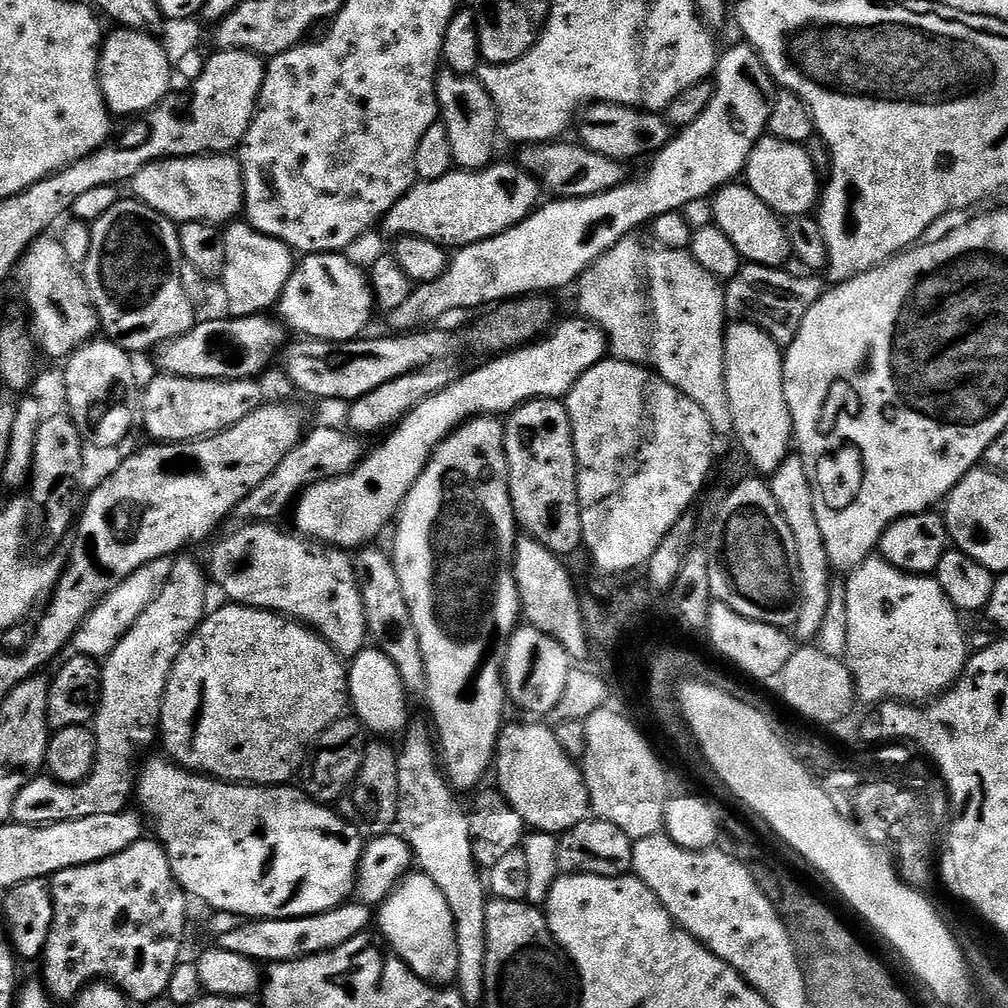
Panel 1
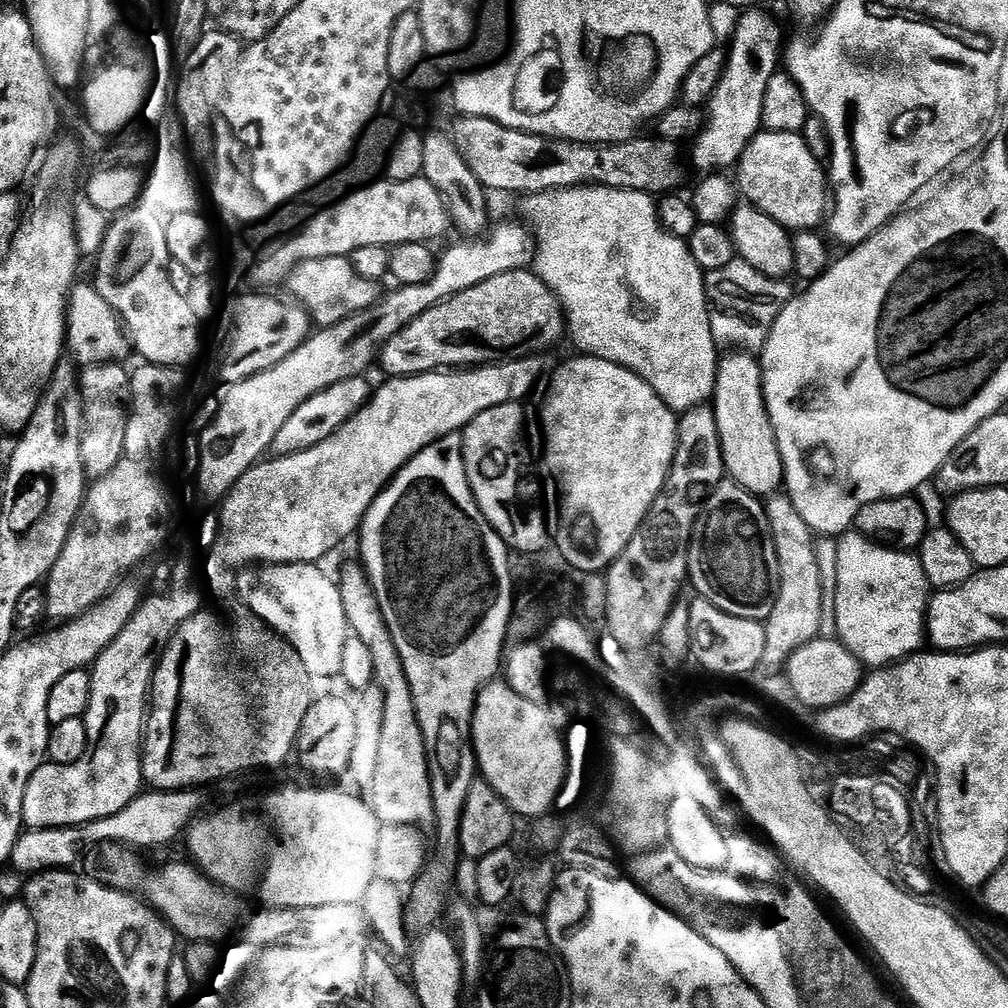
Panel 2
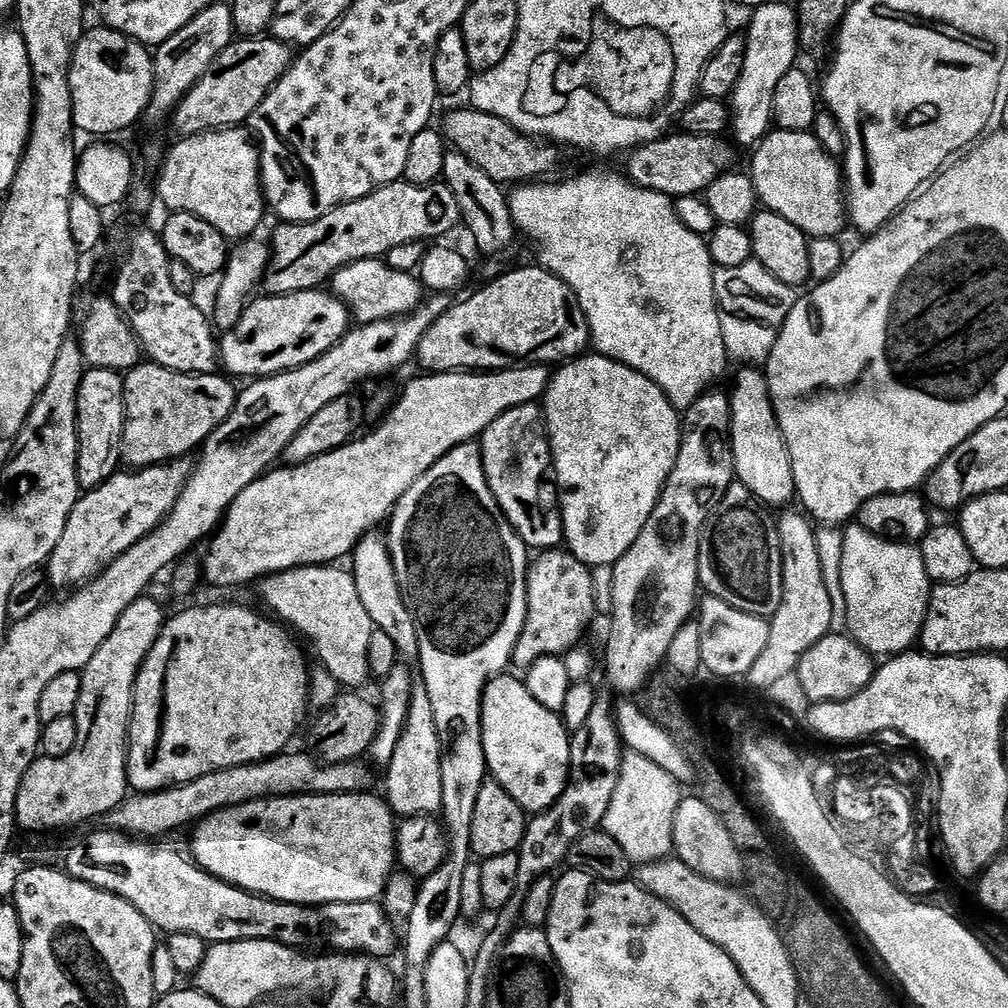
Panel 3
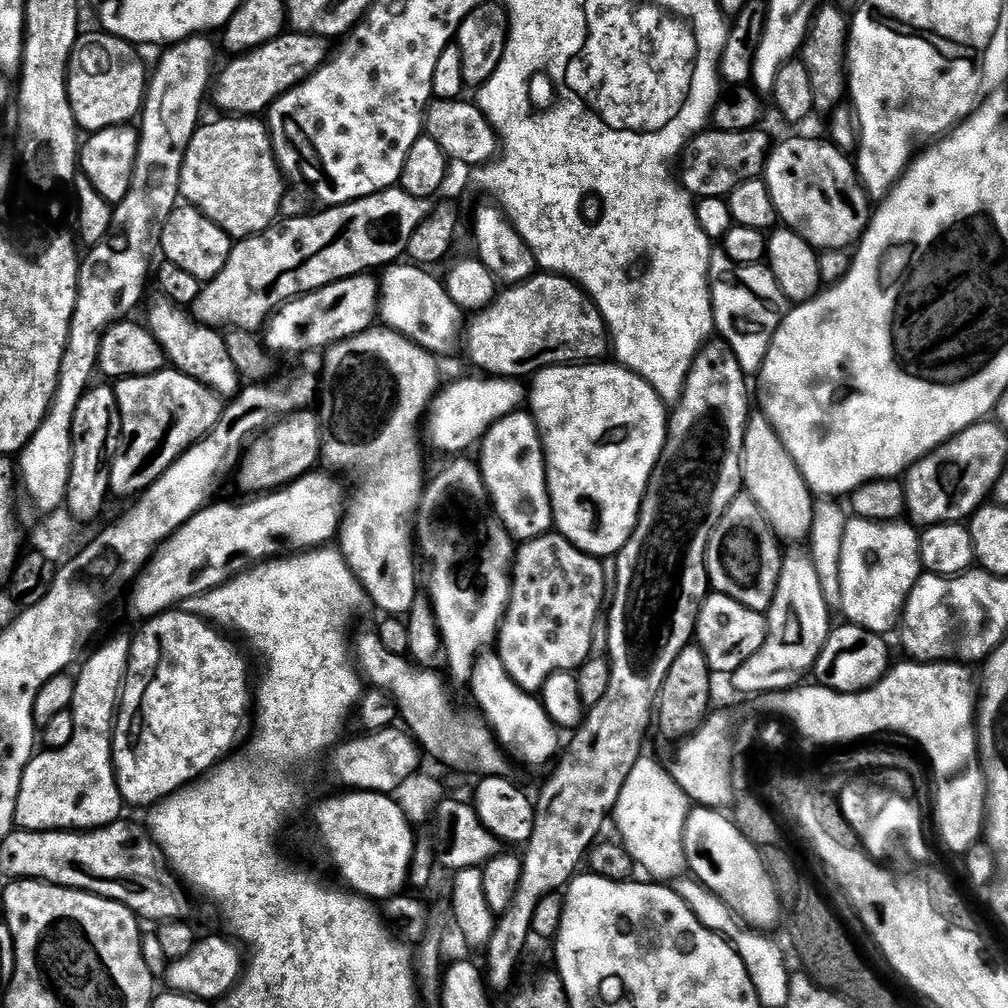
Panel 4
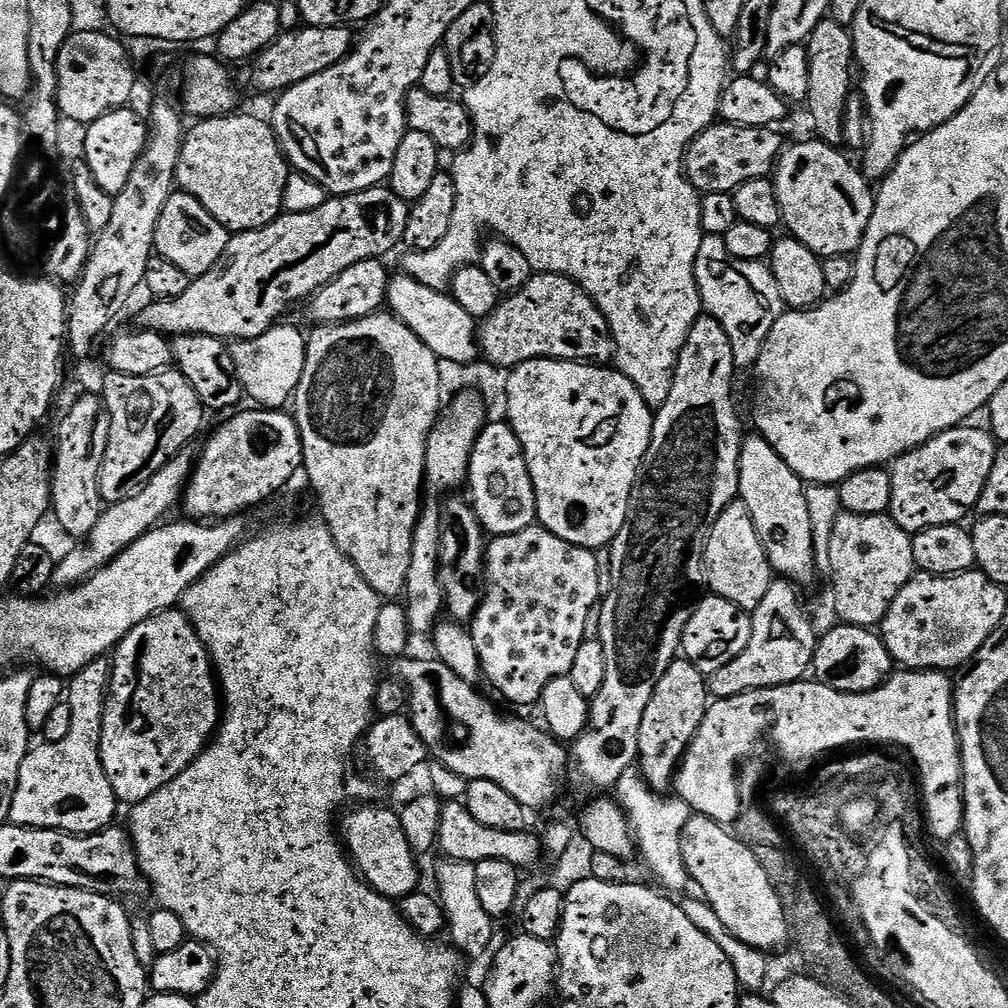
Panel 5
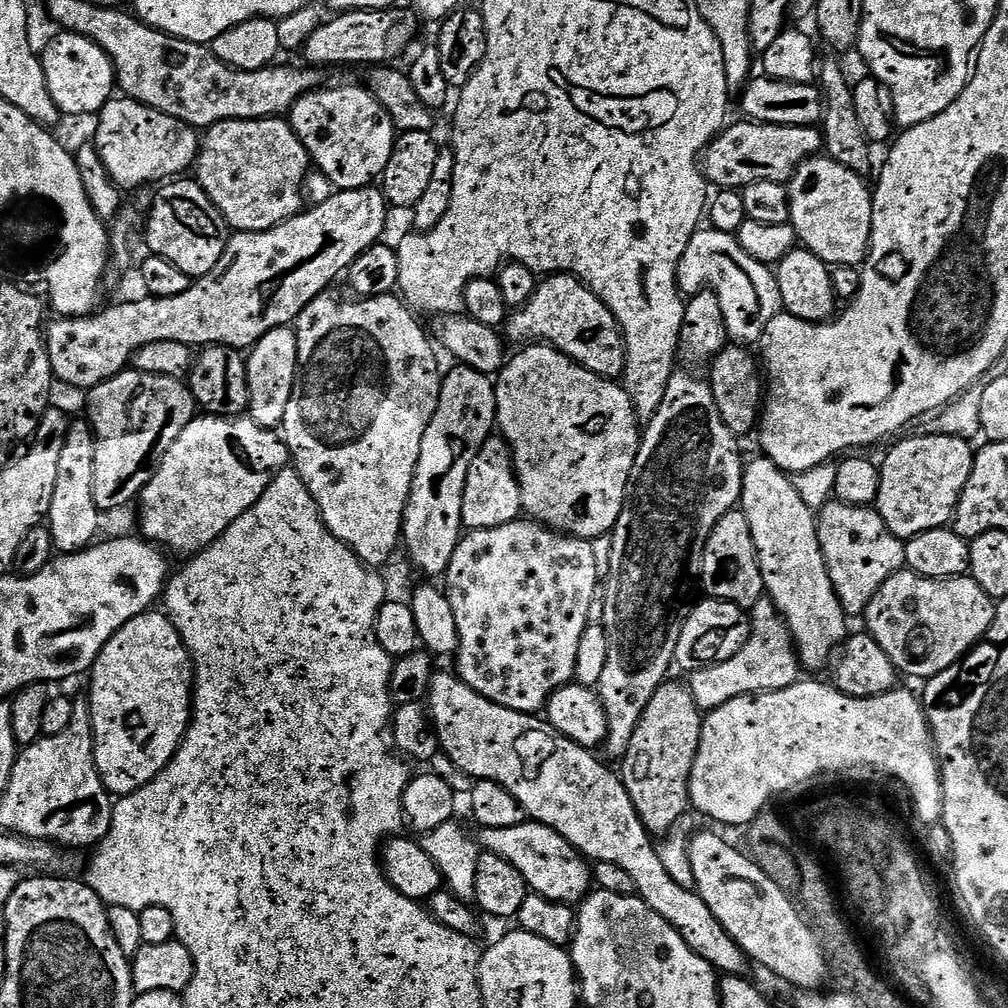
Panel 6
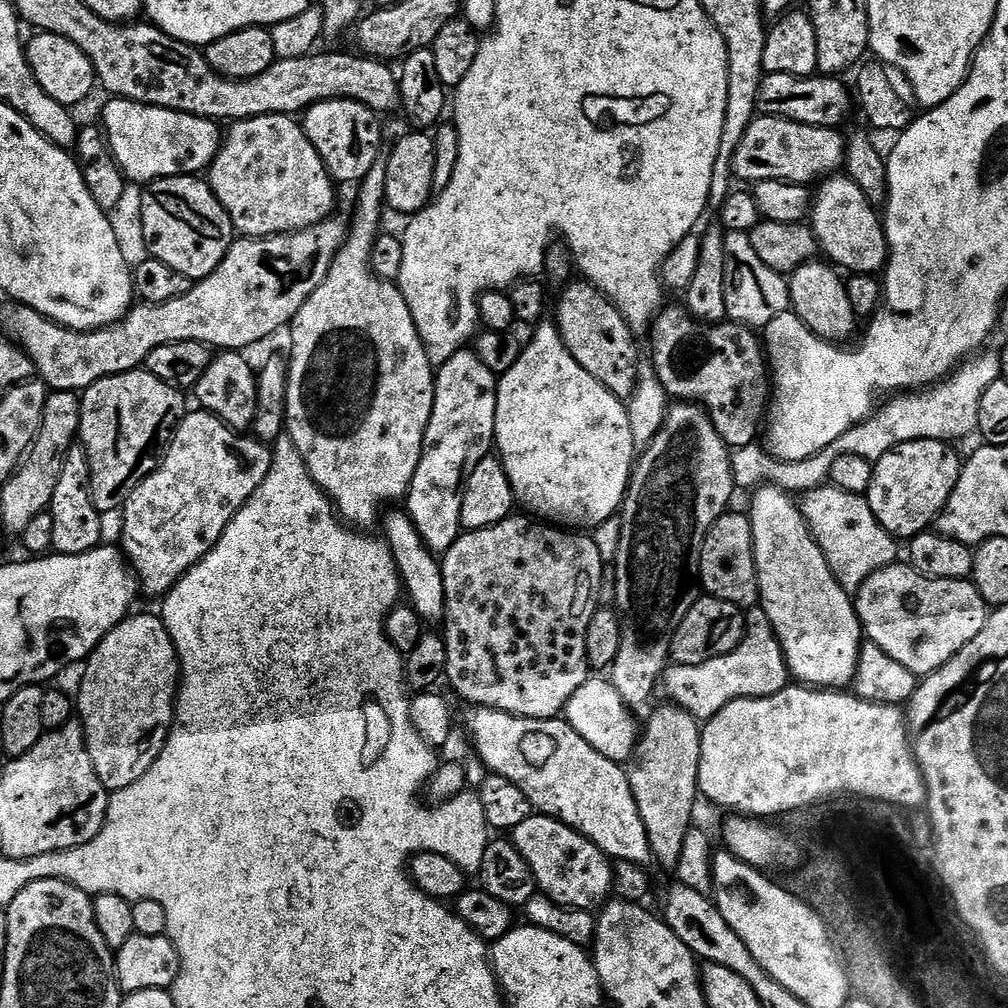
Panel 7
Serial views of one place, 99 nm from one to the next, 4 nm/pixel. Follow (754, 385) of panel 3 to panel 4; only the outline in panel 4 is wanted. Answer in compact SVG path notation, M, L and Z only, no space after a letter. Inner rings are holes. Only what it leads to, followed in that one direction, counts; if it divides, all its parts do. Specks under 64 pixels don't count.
M752 414L744 431L744 482L747 495L763 510L777 537L785 541L807 537L812 530L814 494L808 489L794 458L763 414Z

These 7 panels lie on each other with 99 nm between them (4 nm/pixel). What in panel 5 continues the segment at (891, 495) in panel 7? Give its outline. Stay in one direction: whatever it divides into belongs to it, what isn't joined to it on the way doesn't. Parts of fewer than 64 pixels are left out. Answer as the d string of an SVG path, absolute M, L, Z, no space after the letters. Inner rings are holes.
M957 426L939 432L925 444L911 448L910 451L902 453L898 459L892 461L890 465L892 498L888 512L893 522L902 526L902 530L915 534L934 526L960 524L963 516L975 509L978 498L986 486L986 478L990 478L990 470L994 466L994 458L998 451L998 441L987 427L968 427Z

